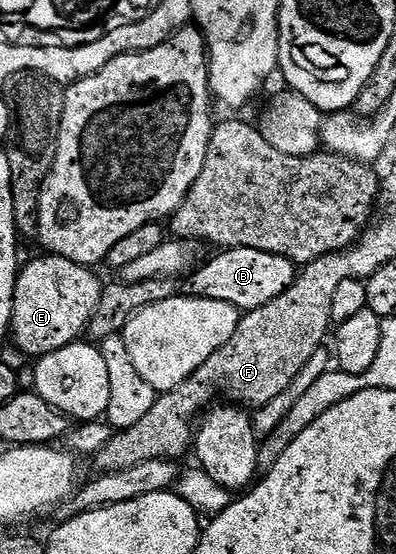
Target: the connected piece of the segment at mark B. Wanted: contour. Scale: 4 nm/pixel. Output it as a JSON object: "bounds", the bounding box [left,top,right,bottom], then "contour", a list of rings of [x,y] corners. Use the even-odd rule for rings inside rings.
{"bounds":[190,247,297,313],"contour":[[[229,247],[218,253],[220,255],[213,256],[207,264],[204,262],[194,268],[190,294],[202,299],[229,301],[243,313],[273,301],[273,297],[281,297],[281,293],[293,285],[297,274],[296,264],[277,253],[248,247]]]}

